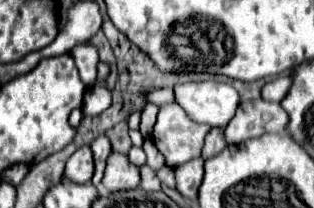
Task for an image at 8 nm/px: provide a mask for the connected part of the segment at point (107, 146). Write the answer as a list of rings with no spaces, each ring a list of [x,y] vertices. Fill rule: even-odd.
[[[99,136],[91,142],[91,150],[93,150],[93,158],[95,158],[95,176],[93,176],[93,184],[99,186],[99,182],[103,180],[103,172],[107,166],[107,158],[113,152],[111,142],[107,136]]]

